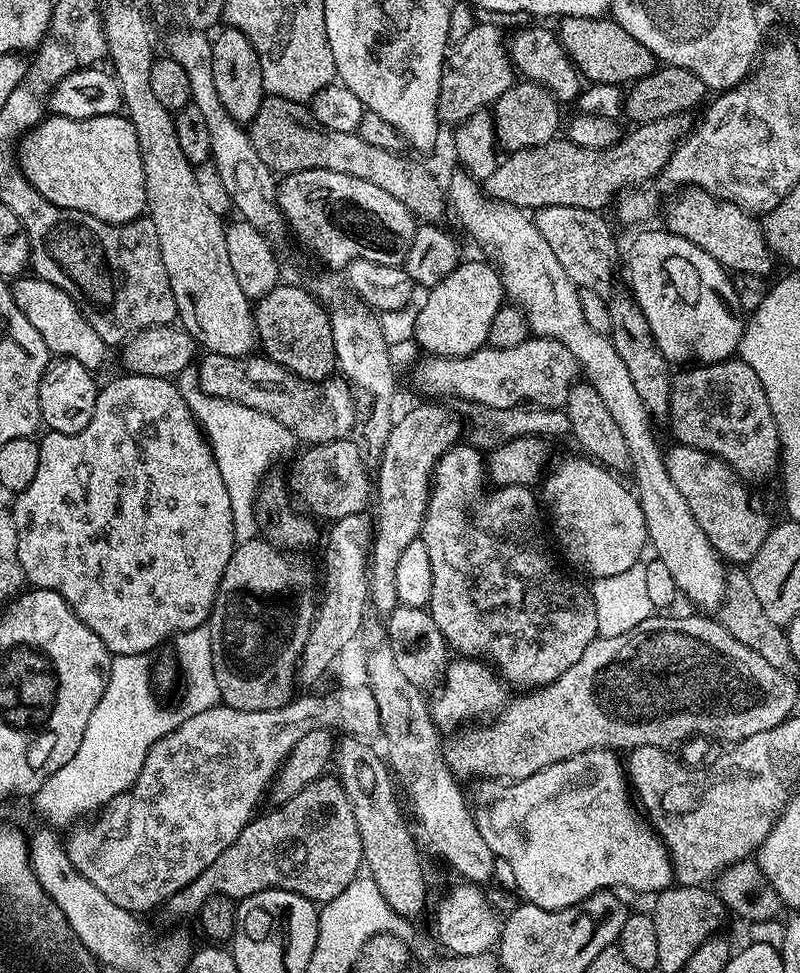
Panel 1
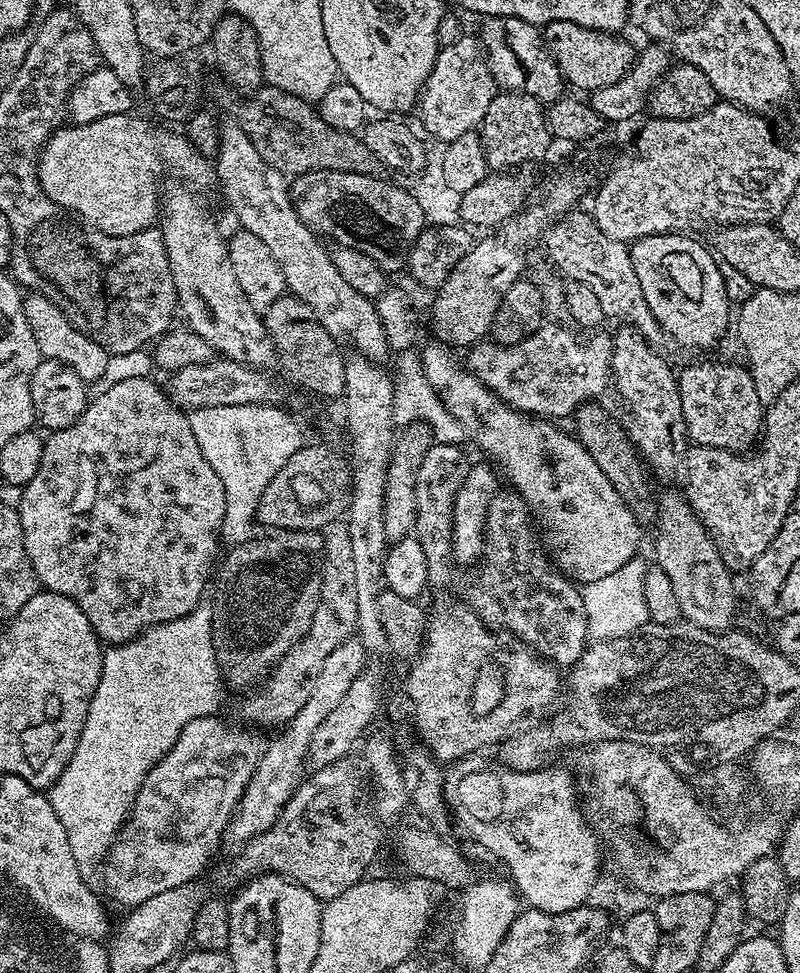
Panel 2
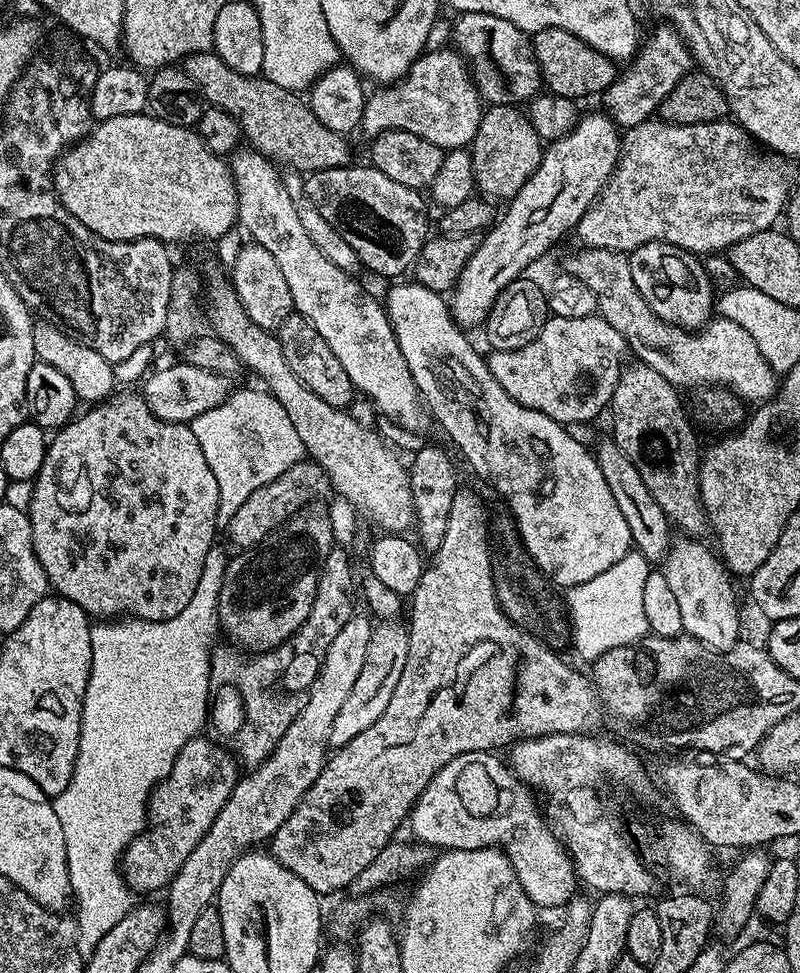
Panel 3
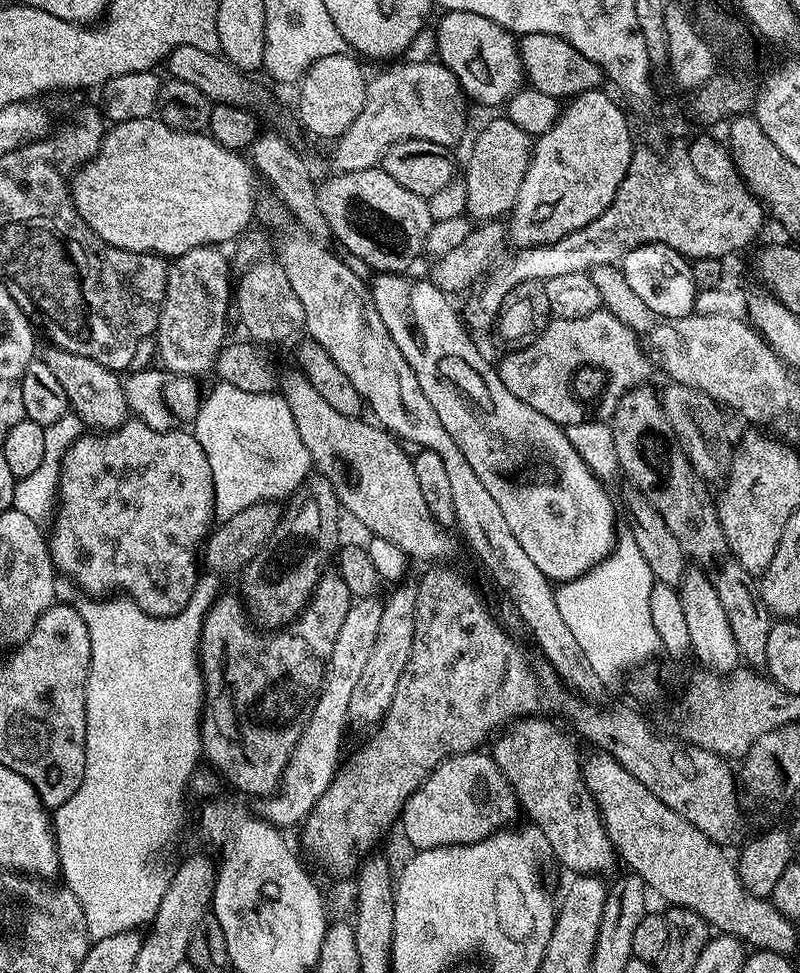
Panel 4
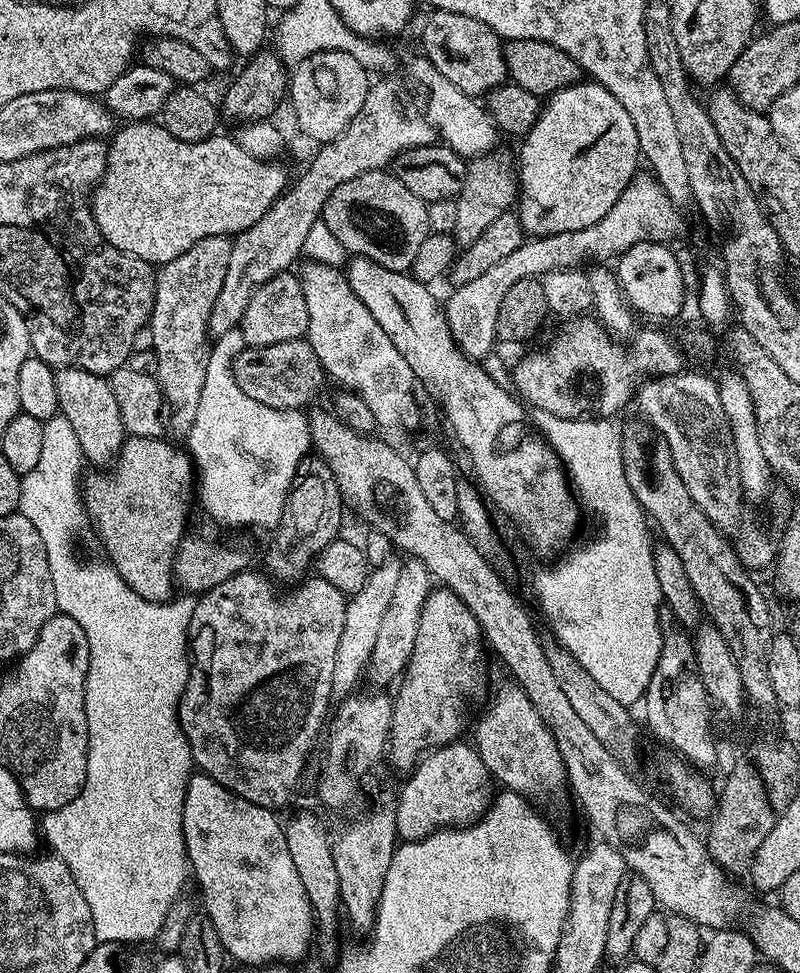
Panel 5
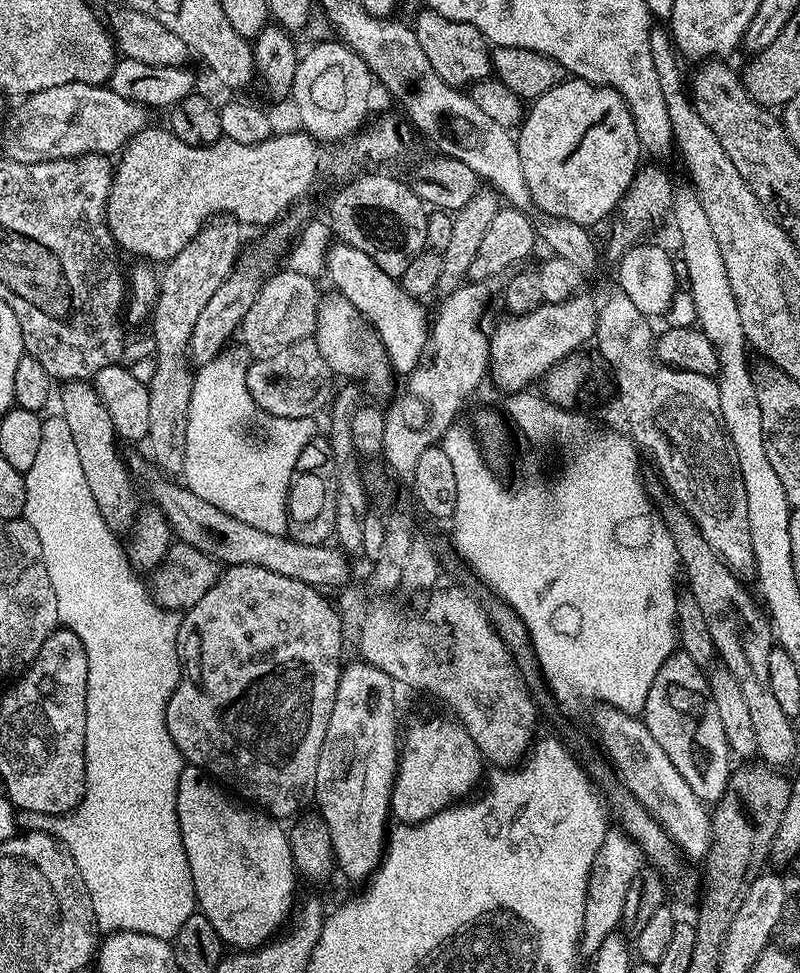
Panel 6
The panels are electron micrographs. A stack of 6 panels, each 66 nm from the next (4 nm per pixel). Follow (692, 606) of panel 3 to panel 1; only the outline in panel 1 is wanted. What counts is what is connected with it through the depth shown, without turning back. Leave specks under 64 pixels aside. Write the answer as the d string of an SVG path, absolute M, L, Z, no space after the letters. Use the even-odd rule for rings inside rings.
M456 170L456 173L449 178L448 188L446 184L446 196L450 201L450 208L456 211L461 226L484 247L485 254L483 253L483 255L499 272L507 299L524 309L524 317L528 319L529 329L535 335L562 342L562 346L566 346L566 350L570 350L570 354L574 354L583 375L584 372L588 375L585 376L587 383L591 384L594 390L598 390L598 395L602 398L606 410L610 410L610 418L614 418L615 424L622 429L622 434L626 434L626 446L630 450L630 462L632 463L630 476L636 479L634 491L636 499L642 506L642 514L646 518L650 548L656 551L653 552L655 559L666 564L681 597L685 596L690 603L700 607L697 609L703 610L705 613L715 613L724 602L726 568L722 563L722 558L712 548L710 538L706 538L706 534L702 534L702 526L698 526L694 514L690 514L690 506L686 506L686 498L682 498L678 486L674 486L674 478L670 478L670 474L666 470L664 452L662 447L660 448L659 442L656 441L655 434L652 433L653 417L648 415L646 402L642 402L638 390L634 387L634 382L630 379L630 374L626 371L626 362L622 362L618 350L614 350L608 336L598 334L598 330L592 329L586 323L586 317L582 314L582 302L578 302L580 289L568 277L566 270L562 270L558 258L554 258L554 250L550 250L546 238L542 238L542 234L536 229L535 219L523 208L515 208L513 204L506 204L503 200L489 198L483 187L463 170Z

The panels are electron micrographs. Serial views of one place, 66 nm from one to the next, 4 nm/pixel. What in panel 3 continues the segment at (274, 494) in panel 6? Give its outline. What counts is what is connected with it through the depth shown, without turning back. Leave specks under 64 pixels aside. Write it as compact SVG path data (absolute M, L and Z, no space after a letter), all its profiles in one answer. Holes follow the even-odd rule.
M244 388L233 391L224 404L214 406L214 410L206 410L206 414L198 414L194 418L191 428L194 430L194 438L198 438L198 446L202 446L202 454L206 454L206 462L210 470L214 470L214 478L218 478L218 518L217 525L227 526L234 514L258 486L266 486L274 482L286 470L290 470L295 464L305 459L306 453L302 446L302 438L298 438L298 430L294 430L294 422L282 410L282 402L274 398L267 390L256 388Z

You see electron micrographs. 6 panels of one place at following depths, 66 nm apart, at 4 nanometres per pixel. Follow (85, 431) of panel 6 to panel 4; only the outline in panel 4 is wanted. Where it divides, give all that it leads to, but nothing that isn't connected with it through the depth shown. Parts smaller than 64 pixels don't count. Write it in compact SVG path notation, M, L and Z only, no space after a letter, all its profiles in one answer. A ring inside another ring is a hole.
M48 346L45 349L45 352L42 352L43 362L50 366L50 371L54 378L58 378L62 390L66 390L68 407L80 417L85 429L99 430L107 434L129 419L124 386L117 373L102 366L102 362L94 362L94 358L82 358L82 354L70 354L55 346Z

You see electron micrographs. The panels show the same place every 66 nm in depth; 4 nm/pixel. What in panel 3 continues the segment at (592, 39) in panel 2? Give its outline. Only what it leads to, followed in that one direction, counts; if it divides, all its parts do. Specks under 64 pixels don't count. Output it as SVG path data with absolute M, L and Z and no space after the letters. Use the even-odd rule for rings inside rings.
M561 28L538 30L531 33L530 39L534 58L540 67L543 87L549 92L580 102L583 101L583 96L599 97L616 81L617 61L594 50L594 46L582 42L582 38L574 38L574 34L570 34L570 30Z

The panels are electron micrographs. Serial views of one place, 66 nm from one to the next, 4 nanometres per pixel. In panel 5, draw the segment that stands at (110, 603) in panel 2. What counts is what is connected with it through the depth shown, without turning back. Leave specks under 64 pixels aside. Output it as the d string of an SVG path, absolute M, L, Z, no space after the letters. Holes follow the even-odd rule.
M128 436L124 445L120 448L120 452L116 459L112 461L107 470L92 470L92 473L85 475L82 480L82 499L84 502L84 510L90 524L96 527L96 532L100 535L100 544L104 547L103 555L115 566L118 574L130 585L138 594L142 594L142 598L146 598L150 602L165 603L173 599L174 577L172 567L174 566L174 558L178 546L182 543L186 535L184 527L188 524L188 507L194 504L194 465L192 457L188 455L183 447L175 448L172 444L167 444L164 438L160 436Z

